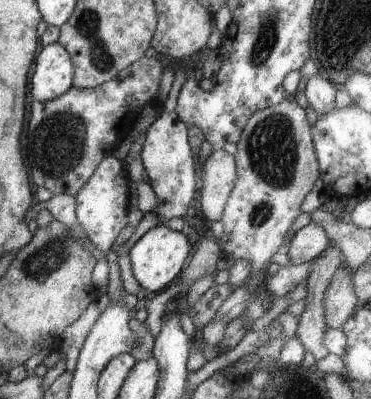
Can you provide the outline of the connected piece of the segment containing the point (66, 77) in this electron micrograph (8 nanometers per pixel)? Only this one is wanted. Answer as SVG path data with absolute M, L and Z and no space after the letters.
M58 42L47 44L34 58L34 72L30 76L30 94L32 94L34 100L46 102L66 92L72 86L72 79L73 66L70 55Z

